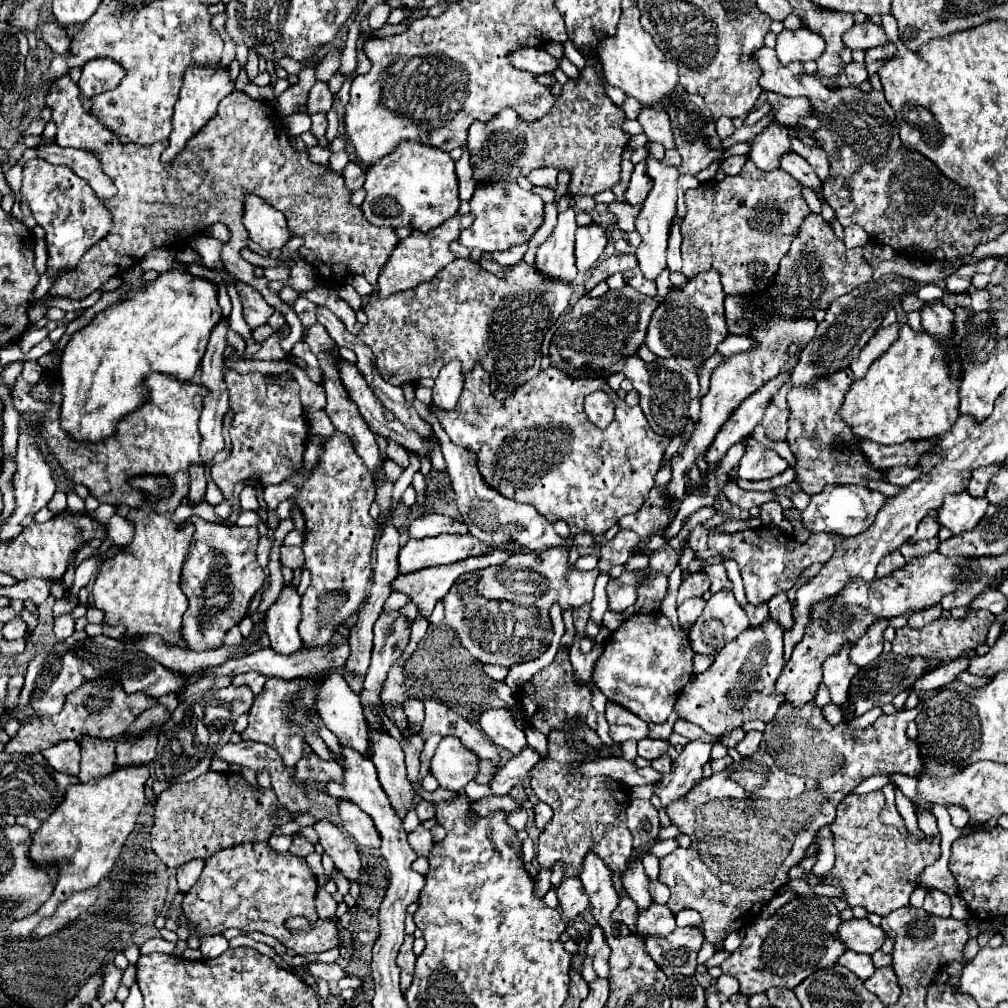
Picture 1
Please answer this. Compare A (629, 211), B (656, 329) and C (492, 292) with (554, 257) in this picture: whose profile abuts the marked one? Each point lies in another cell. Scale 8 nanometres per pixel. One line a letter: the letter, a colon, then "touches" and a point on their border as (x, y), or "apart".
A: apart
B: apart
C: touches (549, 280)

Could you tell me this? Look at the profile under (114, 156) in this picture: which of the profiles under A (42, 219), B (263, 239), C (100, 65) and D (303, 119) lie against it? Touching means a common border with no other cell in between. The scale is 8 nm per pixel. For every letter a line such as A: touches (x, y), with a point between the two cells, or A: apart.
A: touches (98, 240)
B: touches (269, 204)
C: touches (79, 90)
D: touches (285, 127)

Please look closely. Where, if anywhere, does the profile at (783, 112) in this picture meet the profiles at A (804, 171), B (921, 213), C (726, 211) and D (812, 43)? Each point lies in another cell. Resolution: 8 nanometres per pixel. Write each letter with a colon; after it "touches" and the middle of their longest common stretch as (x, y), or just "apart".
A: apart
B: touches (794, 97)
C: apart
D: apart

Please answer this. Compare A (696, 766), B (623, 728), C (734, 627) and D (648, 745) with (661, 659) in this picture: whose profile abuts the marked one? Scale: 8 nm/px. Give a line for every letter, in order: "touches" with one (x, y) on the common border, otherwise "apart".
A: apart
B: touches (629, 710)
C: touches (689, 642)
D: apart

